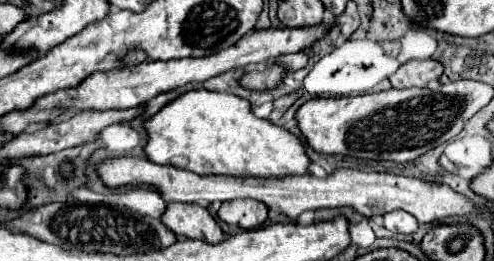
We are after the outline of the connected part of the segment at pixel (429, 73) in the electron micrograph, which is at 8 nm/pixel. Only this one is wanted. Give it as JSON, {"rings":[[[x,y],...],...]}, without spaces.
{"rings":[[[411,59],[401,65],[391,77],[391,85],[397,89],[405,87],[427,87],[431,81],[439,81],[443,75],[443,63],[437,59]]]}

